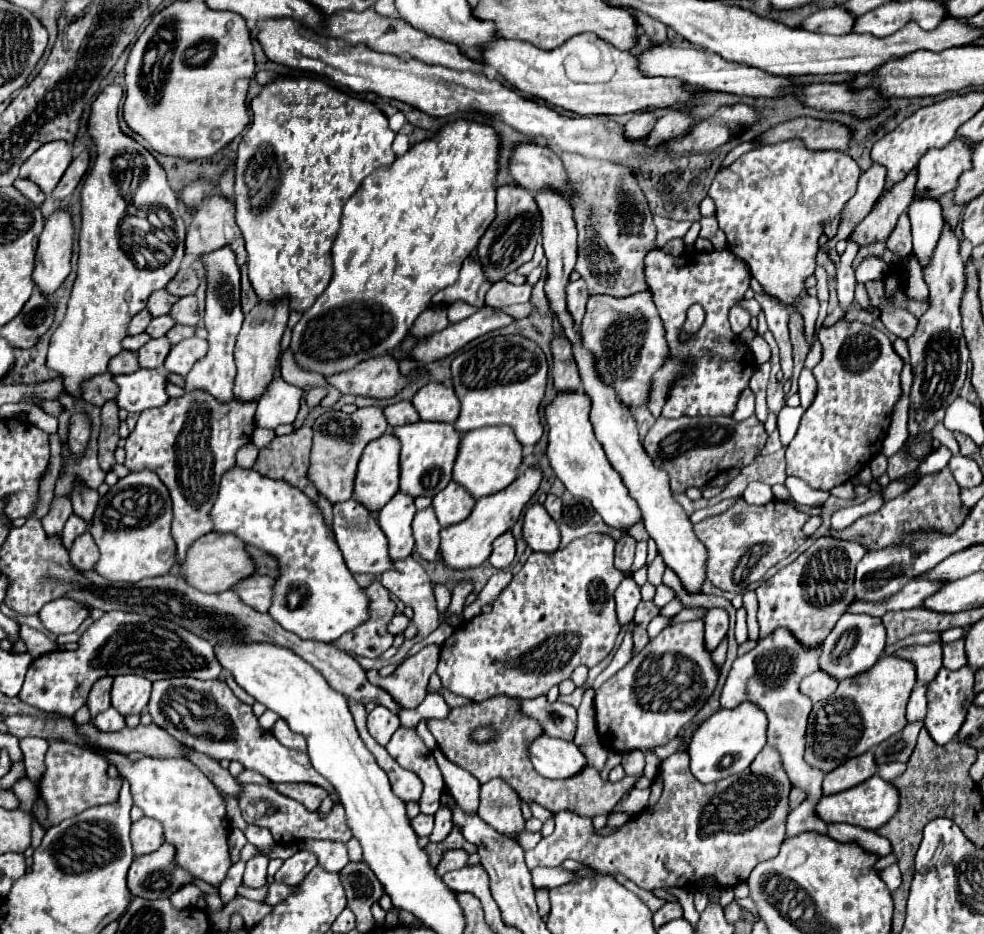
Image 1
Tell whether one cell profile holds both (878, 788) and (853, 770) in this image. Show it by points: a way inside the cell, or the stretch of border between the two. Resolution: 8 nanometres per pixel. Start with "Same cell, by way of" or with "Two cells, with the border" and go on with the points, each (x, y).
Two cells, with the border (824, 795), (838, 794), (843, 792), (843, 790), (858, 786), (861, 782), (866, 782), (877, 773)

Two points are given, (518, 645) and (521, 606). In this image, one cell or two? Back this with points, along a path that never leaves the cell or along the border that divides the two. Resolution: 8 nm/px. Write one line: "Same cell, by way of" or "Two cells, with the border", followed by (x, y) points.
Same cell, by way of (520, 624)

